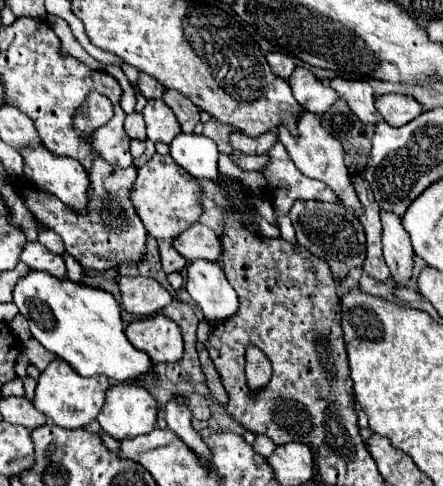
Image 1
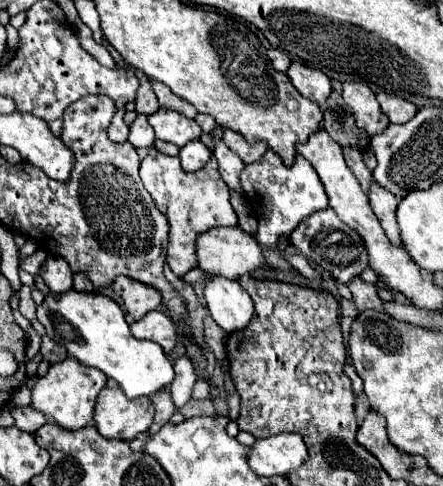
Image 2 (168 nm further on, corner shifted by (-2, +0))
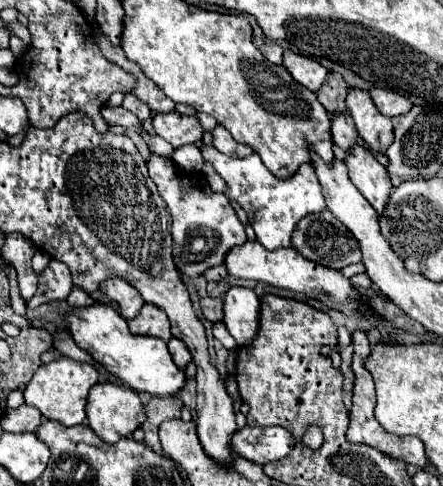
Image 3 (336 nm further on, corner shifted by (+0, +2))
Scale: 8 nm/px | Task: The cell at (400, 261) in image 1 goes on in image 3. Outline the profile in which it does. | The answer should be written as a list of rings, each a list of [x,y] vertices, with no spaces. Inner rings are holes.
[[[361,145],[353,149],[345,157],[345,163],[349,167],[349,177],[353,185],[361,191],[361,195],[371,203],[371,207],[377,213],[383,213],[389,193],[393,189],[389,175],[385,175],[385,167],[379,165],[369,151],[365,151]]]

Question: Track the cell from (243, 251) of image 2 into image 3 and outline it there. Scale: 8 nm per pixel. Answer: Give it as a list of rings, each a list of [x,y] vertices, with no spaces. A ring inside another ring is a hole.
[[[245,241],[243,245],[233,247],[225,255],[225,267],[231,277],[237,279],[253,279],[253,281],[263,281],[275,287],[283,287],[289,291],[303,291],[305,295],[317,297],[329,307],[335,307],[343,311],[345,315],[351,315],[357,309],[365,309],[367,305],[359,299],[355,289],[351,287],[349,279],[343,277],[341,271],[335,269],[325,269],[323,265],[317,265],[309,259],[305,259],[301,253],[295,249],[277,249],[277,251],[267,251],[265,247],[259,245],[259,241]]]

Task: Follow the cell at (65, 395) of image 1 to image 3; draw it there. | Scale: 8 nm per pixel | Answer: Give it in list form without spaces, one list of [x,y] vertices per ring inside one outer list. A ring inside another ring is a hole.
[[[61,355],[59,359],[39,367],[39,371],[33,375],[33,379],[25,387],[25,403],[31,407],[37,407],[43,417],[59,421],[65,427],[73,427],[83,423],[87,417],[85,415],[87,395],[95,383],[99,383],[99,371],[93,365]]]

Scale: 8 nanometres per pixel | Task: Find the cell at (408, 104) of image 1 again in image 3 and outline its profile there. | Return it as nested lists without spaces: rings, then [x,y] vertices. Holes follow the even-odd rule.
[[[373,87],[371,91],[371,97],[373,97],[373,103],[377,105],[377,109],[387,115],[387,117],[399,117],[399,115],[405,115],[411,111],[413,103],[409,99],[405,99],[403,95],[399,93],[393,93],[389,89],[383,89],[383,87]]]

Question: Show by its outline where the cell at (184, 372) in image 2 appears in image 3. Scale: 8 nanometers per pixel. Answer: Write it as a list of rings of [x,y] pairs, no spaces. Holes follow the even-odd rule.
[[[175,337],[169,341],[169,353],[173,355],[173,361],[177,363],[177,367],[179,369],[187,369],[187,365],[189,365],[189,361],[191,361],[191,353],[189,353],[189,349],[181,343],[181,341],[177,341]]]

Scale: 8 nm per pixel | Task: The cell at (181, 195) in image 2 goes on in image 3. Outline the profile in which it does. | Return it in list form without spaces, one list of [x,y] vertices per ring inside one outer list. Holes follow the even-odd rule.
[[[153,151],[147,159],[147,169],[173,217],[173,259],[179,273],[187,277],[197,277],[209,267],[221,265],[225,253],[231,247],[247,241],[245,227],[229,205],[229,199],[221,193],[215,193],[203,173],[183,173],[181,169],[177,169],[175,163],[171,163],[169,157],[157,155]]]

